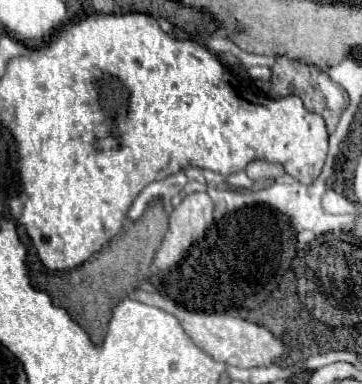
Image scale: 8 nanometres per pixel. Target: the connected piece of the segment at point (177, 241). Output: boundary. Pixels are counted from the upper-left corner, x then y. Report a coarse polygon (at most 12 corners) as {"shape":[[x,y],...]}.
{"shape":[[208,193],[188,195],[170,213],[160,271],[176,267],[214,223]]}

